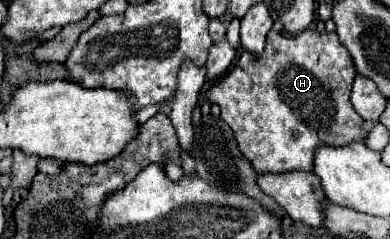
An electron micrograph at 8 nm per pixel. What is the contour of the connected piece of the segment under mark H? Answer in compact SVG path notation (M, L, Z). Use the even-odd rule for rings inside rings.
M270 29L264 53L260 57L254 57L252 53L242 51L236 65L206 91L206 97L208 101L216 101L220 105L220 117L228 125L232 125L238 147L254 165L254 169L270 173L312 171L316 147L348 145L366 137L366 131L360 129L364 119L354 111L350 103L354 77L354 61L348 49L338 41L336 33L318 33L314 29L304 29L298 35L290 35L286 31Z

